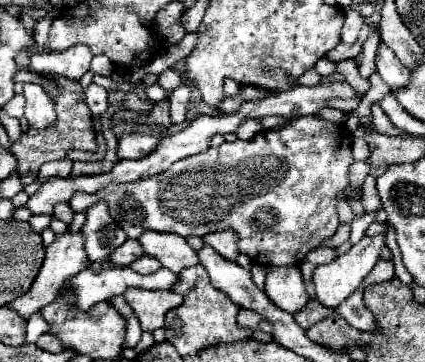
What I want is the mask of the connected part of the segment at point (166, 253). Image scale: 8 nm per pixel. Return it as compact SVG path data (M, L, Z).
M147 231L147 235L139 237L145 253L159 259L163 267L173 273L181 273L185 267L193 267L199 263L197 251L187 245L187 239L175 233L159 233Z

